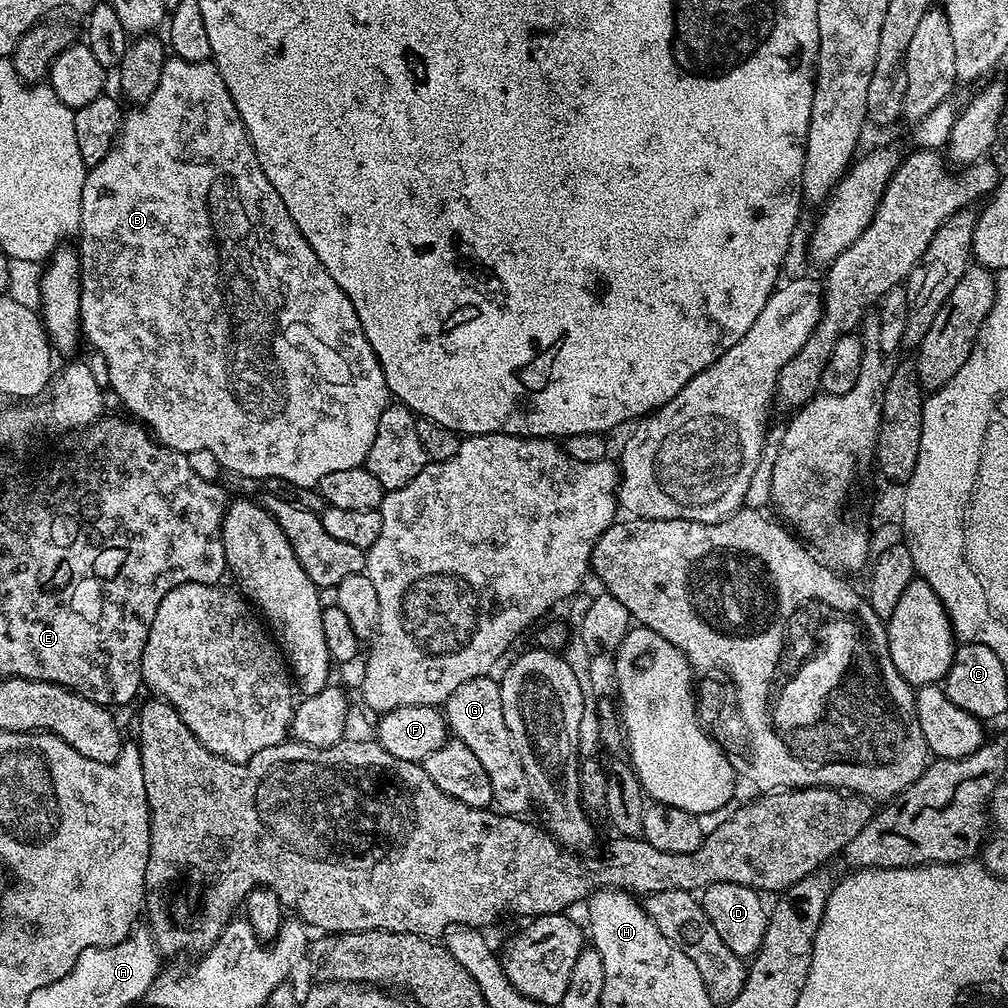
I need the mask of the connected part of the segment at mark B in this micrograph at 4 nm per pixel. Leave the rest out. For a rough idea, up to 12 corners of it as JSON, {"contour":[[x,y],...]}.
{"contour":[[211,62],[82,186],[80,330],[175,452],[316,488],[390,403]]}

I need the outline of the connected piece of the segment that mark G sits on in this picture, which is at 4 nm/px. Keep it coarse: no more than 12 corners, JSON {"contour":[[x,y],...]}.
{"contour":[[499,679],[458,686],[442,711],[474,750],[492,804],[523,817],[533,798],[502,718]]}

